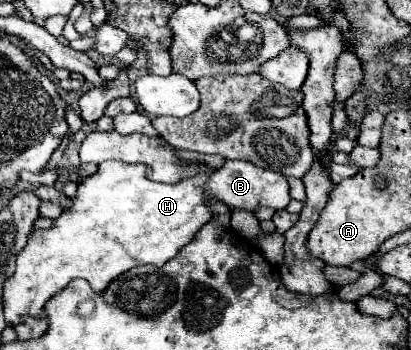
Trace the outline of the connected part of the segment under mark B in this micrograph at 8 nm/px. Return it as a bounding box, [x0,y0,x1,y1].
[207,160,289,210]

